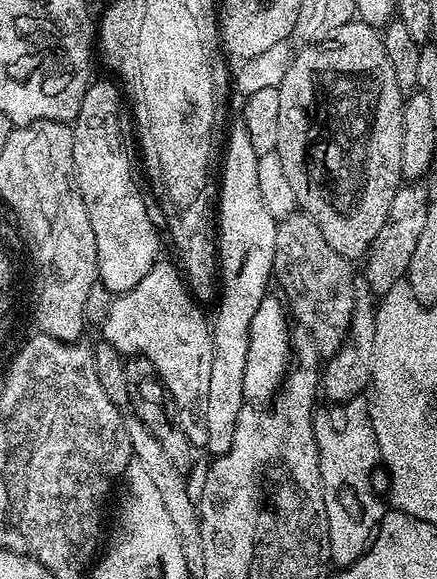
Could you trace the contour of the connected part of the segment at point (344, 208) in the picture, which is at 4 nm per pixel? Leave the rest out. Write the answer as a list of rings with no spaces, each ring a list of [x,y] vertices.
[[[354,21],[347,25],[339,25],[329,38],[322,43],[307,43],[298,50],[287,69],[287,77],[283,77],[279,93],[279,137],[275,148],[279,161],[283,161],[283,173],[291,189],[295,192],[297,206],[306,215],[314,219],[315,225],[323,233],[324,240],[336,253],[343,258],[356,261],[368,252],[369,247],[379,237],[379,229],[383,229],[383,221],[387,221],[387,213],[391,209],[391,201],[395,201],[395,193],[403,186],[400,162],[402,160],[403,144],[403,92],[399,81],[395,81],[395,69],[391,69],[391,61],[387,57],[387,49],[383,49],[381,31],[376,27],[360,21]]]

